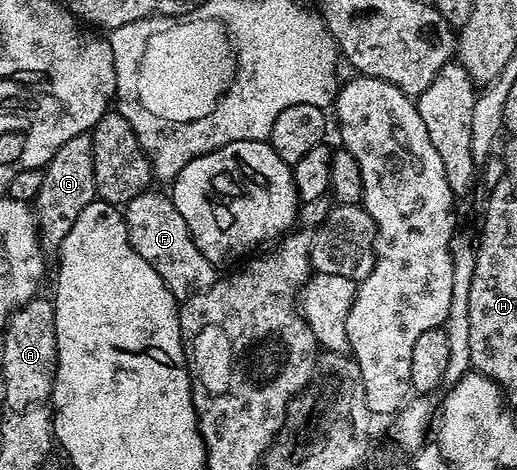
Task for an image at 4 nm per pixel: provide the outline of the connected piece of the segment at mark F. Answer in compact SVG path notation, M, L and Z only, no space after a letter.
M155 191L142 192L125 206L131 247L153 266L153 270L157 270L157 274L161 274L176 301L182 302L215 283L217 268L205 258L205 254L201 254L201 250L197 250L189 226L185 226L185 218L181 218L177 206L173 206L170 195L163 193L162 196Z

